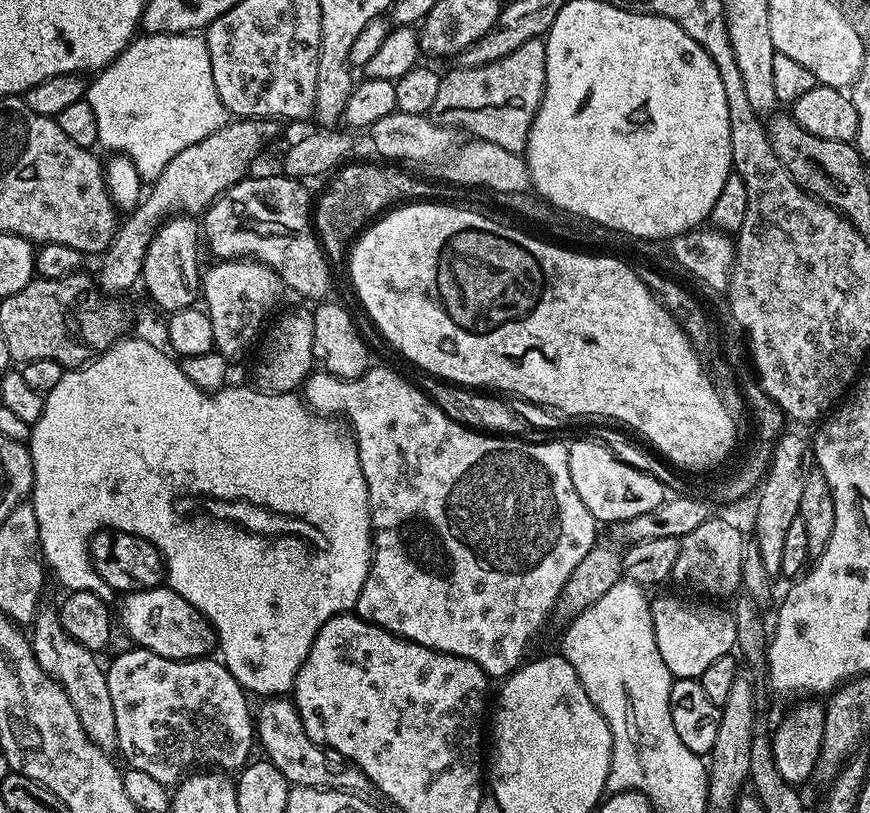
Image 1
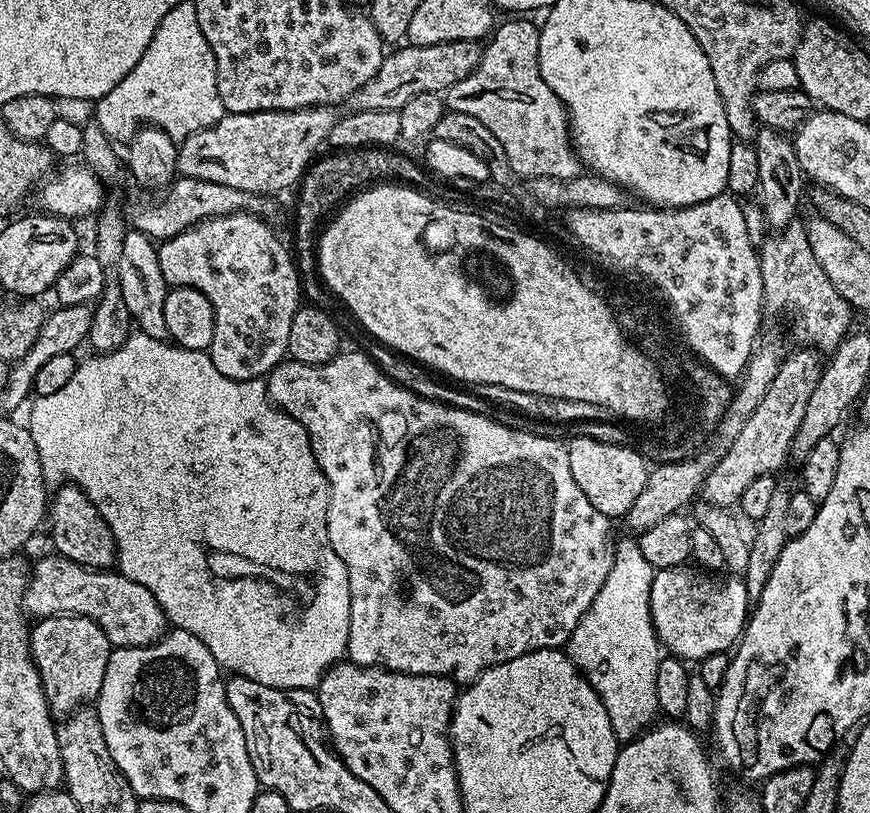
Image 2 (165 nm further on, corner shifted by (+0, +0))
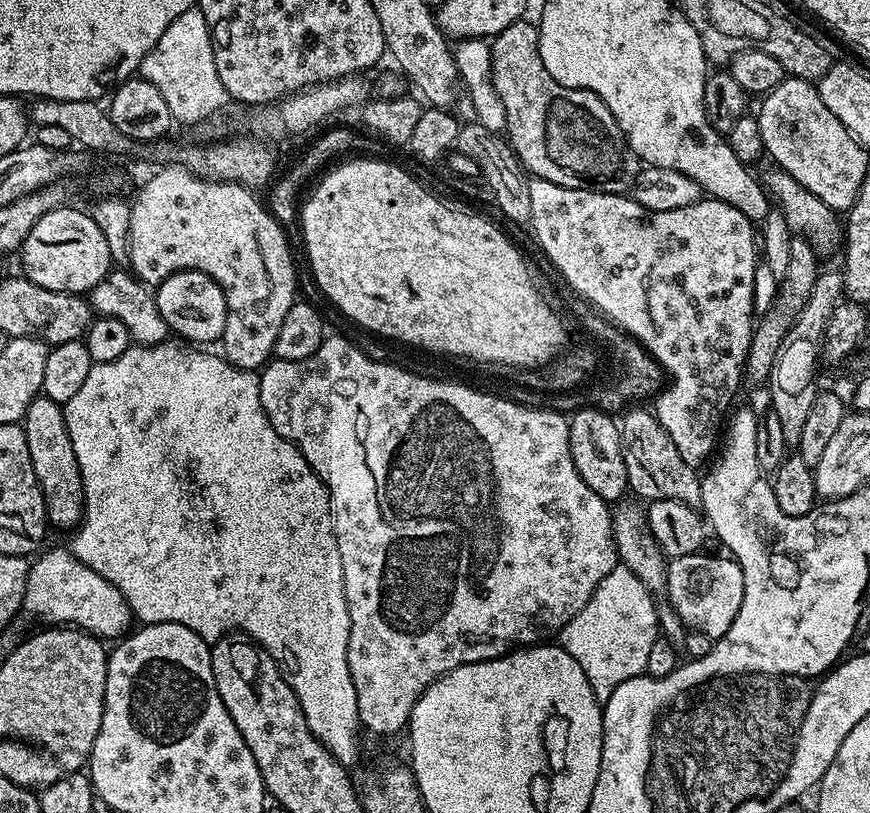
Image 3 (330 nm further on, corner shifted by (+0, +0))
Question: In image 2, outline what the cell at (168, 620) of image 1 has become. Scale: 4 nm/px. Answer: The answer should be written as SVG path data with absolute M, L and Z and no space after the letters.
M59 554L33 563L24 595L25 611L34 618L52 615L88 617L103 631L113 647L144 648L161 639L168 623L159 602L144 586L116 570L83 567Z

